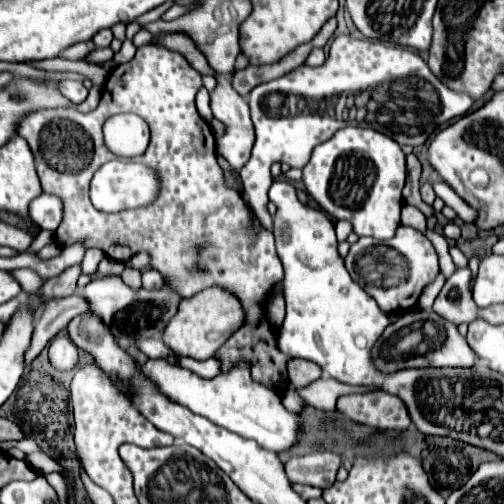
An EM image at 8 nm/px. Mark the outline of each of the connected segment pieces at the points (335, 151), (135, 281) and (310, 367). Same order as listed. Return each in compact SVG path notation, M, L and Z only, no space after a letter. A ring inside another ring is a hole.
M346 126L328 142L314 148L308 164L302 168L306 192L338 220L348 220L358 236L388 240L400 226L402 188L406 180L406 156L400 146L372 130Z
M125 264L125 269L121 274L121 278L128 286L139 289L142 286L141 272L137 269L133 269Z
M296 358L290 364L290 368L292 368L290 382L294 384L294 388L306 388L308 384L312 384L316 380L316 376L322 376L322 370L314 362L308 362L308 360Z

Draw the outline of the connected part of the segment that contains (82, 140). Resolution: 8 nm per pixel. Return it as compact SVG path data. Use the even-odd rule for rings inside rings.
M146 44L138 48L136 56L130 62L112 68L104 84L104 96L96 110L86 114L78 112L76 108L34 110L20 118L16 132L28 142L34 154L42 190L60 196L66 204L64 220L56 230L56 242L60 242L60 246L70 246L78 242L86 250L98 248L114 260L128 260L134 254L146 252L150 256L148 268L158 270L180 298L192 298L210 286L220 286L228 290L240 300L246 318L238 332L228 338L224 348L218 348L214 358L220 362L224 374L244 362L248 364L250 374L256 382L264 384L270 390L280 390L288 382L288 362L292 358L278 348L278 334L266 320L266 298L272 294L272 288L284 280L282 262L274 250L274 234L260 224L258 216L236 190L224 186L222 168L216 162L214 134L208 122L200 118L194 104L196 92L200 88L202 76L190 64L186 64L184 56L180 56L178 52L168 52L158 44ZM106 112L108 118L118 112L134 112L144 118L152 130L152 140L146 152L142 156L132 158L134 162L144 162L156 168L164 176L164 196L160 196L160 200L156 200L156 204L150 204L148 208L136 208L118 214L104 214L92 208L92 202L88 198L88 180L106 160L114 160L102 136L102 122L106 122Z

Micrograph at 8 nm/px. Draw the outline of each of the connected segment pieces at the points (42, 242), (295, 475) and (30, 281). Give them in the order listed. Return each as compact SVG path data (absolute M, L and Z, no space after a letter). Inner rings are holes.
M42 230L42 232L34 238L34 242L30 244L30 248L28 248L26 252L28 252L28 254L36 254L38 250L42 250L42 248L44 248L48 242L52 242L52 240L54 240L54 232L44 232L44 230Z
M316 452L290 458L284 468L292 484L312 484L318 488L328 488L336 480L340 462L342 458L334 452Z
M24 268L24 270L14 270L12 274L16 274L16 280L20 280L20 286L24 288L24 292L36 294L40 290L42 280L40 280L40 276L38 276L36 270L32 272L30 268Z

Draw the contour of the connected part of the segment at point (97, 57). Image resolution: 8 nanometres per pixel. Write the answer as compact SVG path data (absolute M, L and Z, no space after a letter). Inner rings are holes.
M96 48L96 50L88 52L88 56L84 56L82 60L88 64L102 64L102 62L112 60L112 56L114 56L114 52L110 48Z

